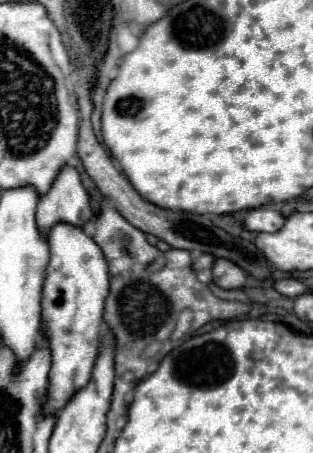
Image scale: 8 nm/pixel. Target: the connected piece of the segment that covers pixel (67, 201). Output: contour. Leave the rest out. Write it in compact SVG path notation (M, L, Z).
M73 166L61 168L51 190L39 198L37 204L37 228L43 236L49 236L51 228L59 222L83 228L91 220L93 212L89 196L81 184L79 172Z

